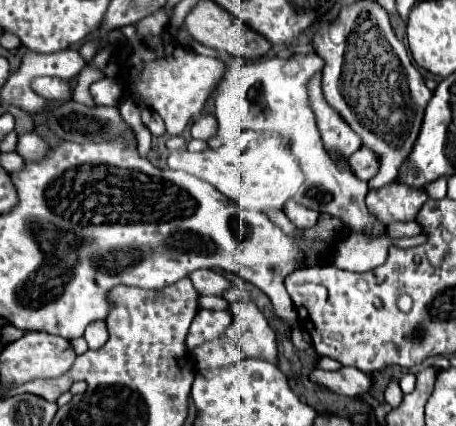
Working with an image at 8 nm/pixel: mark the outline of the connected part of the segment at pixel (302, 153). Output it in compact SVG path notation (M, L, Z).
M292 54L290 58L260 58L254 62L238 62L230 66L230 72L224 76L224 88L222 92L216 94L214 98L214 116L218 120L218 130L216 134L208 140L210 148L218 148L220 140L224 138L224 134L228 132L244 132L244 130L256 130L256 132L264 132L266 136L276 136L276 138L284 138L286 140L286 148L292 152L292 156L296 156L298 164L300 164L300 172L304 172L304 184L300 186L300 190L296 192L294 200L306 208L312 208L316 212L328 212L332 216L342 218L344 222L348 222L356 232L366 234L366 236L384 236L386 234L386 226L368 212L366 208L366 192L368 192L368 184L358 180L348 168L338 166L328 152L322 146L320 140L320 130L316 124L316 114L310 108L310 100L308 100L308 80L320 72L324 66L324 60L316 54Z

